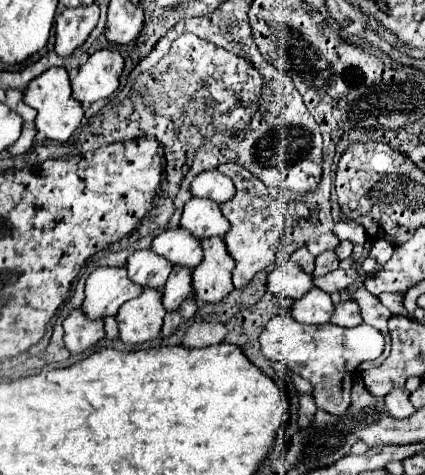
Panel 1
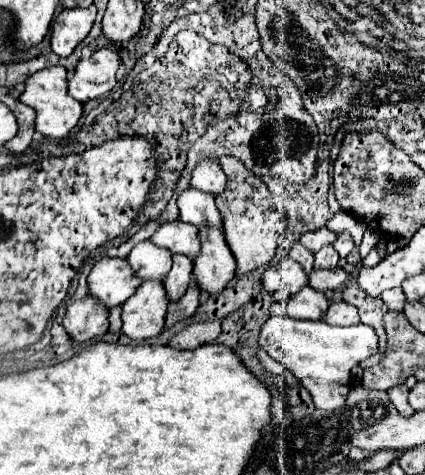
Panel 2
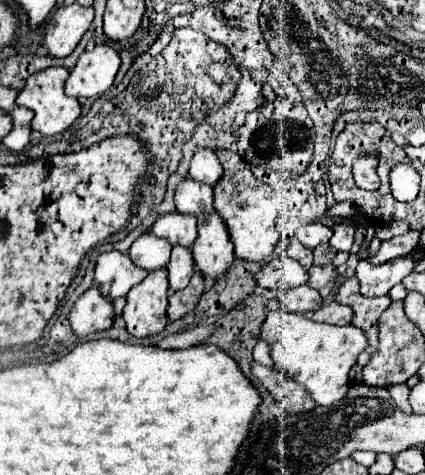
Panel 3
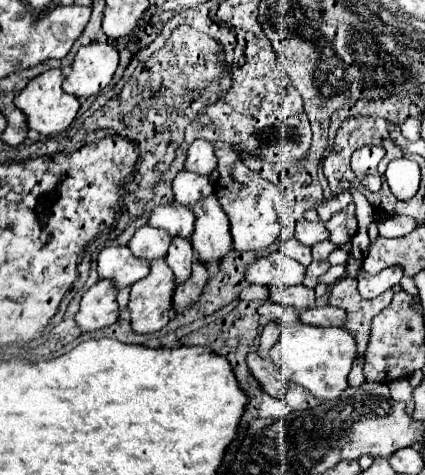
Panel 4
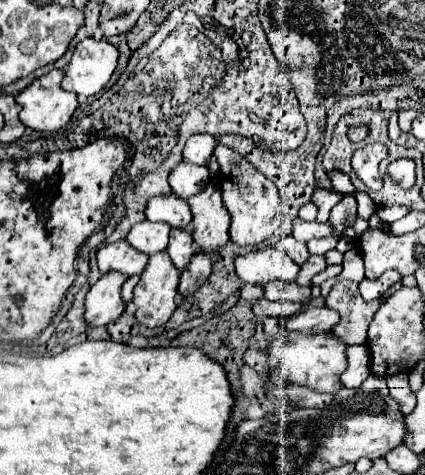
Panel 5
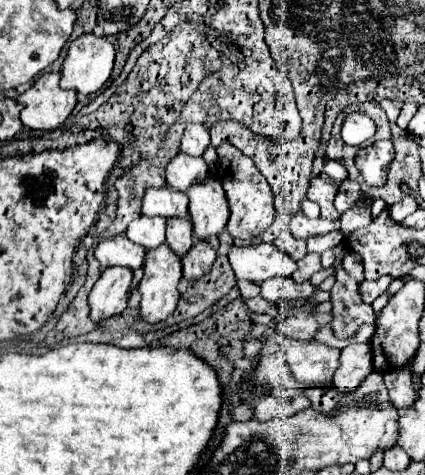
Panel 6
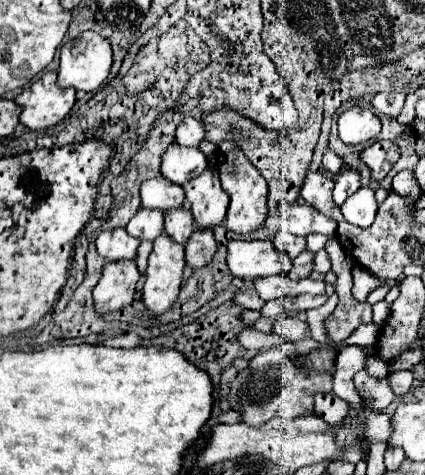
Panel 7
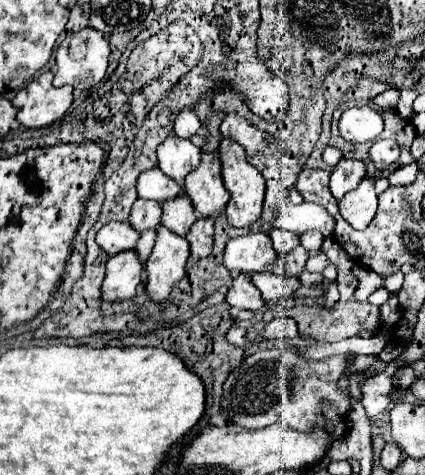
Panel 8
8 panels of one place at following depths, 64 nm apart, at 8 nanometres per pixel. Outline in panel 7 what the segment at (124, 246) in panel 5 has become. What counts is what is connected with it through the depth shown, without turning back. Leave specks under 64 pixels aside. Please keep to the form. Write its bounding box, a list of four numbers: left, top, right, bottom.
[96,228,140,262]

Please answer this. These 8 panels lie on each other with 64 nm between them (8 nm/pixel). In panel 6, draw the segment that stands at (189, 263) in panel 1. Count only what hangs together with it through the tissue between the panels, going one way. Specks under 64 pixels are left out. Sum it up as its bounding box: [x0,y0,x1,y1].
[142,188,188,216]

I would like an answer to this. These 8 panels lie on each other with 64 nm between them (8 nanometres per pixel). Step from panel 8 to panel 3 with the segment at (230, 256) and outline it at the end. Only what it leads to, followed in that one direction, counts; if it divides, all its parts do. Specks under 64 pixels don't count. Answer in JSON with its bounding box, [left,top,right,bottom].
[254,256,308,290]

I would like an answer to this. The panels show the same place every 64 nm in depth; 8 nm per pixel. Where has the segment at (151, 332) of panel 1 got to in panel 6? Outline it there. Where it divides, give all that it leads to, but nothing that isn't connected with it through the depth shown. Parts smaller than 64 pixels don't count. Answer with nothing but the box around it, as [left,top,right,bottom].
[138,244,182,322]

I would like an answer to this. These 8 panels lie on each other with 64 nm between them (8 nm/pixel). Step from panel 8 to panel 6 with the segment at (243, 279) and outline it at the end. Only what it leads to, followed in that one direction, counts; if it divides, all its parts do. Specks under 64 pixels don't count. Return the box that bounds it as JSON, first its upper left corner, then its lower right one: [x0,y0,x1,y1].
[244,296,274,312]

